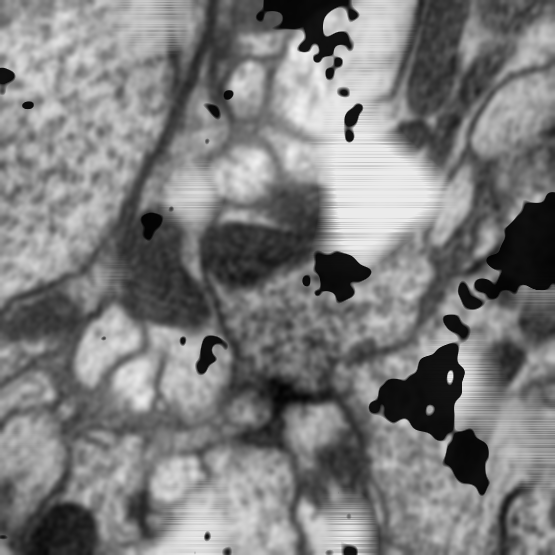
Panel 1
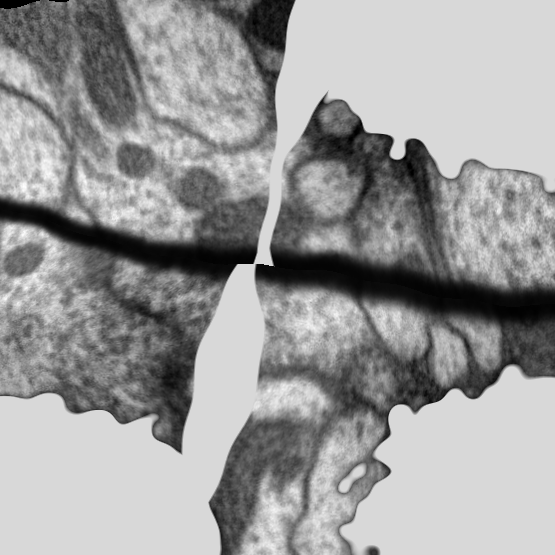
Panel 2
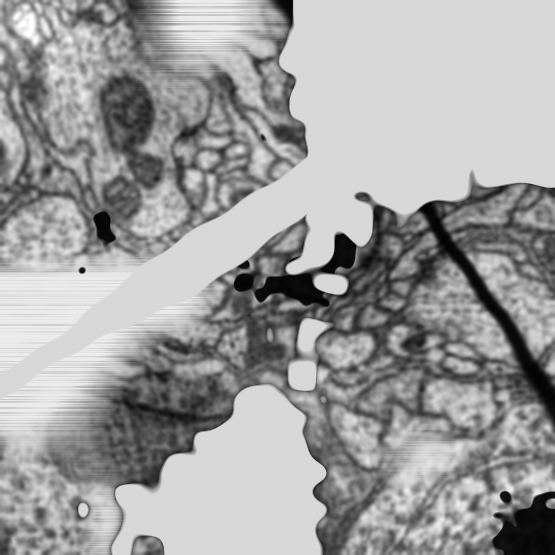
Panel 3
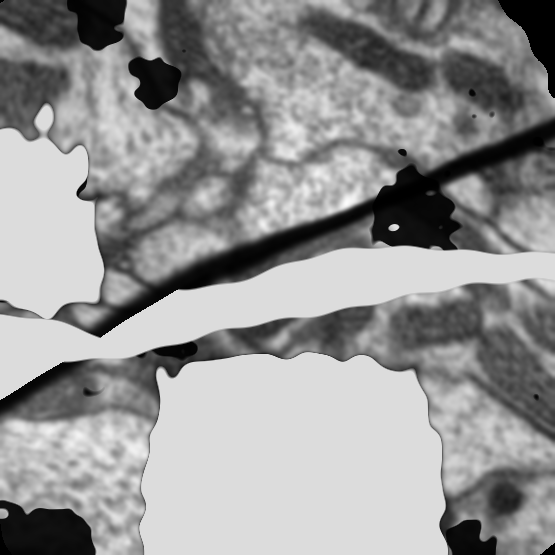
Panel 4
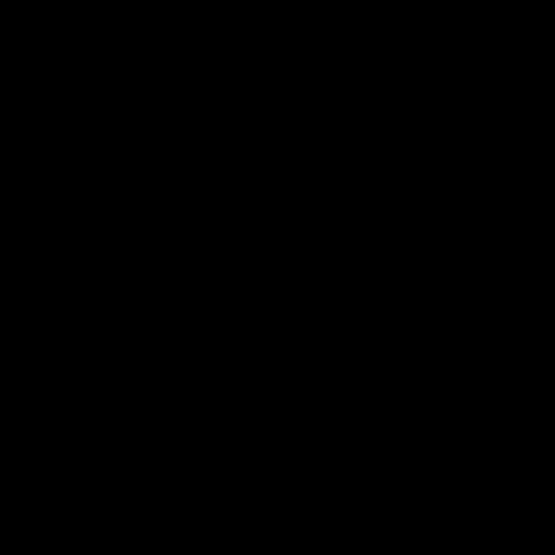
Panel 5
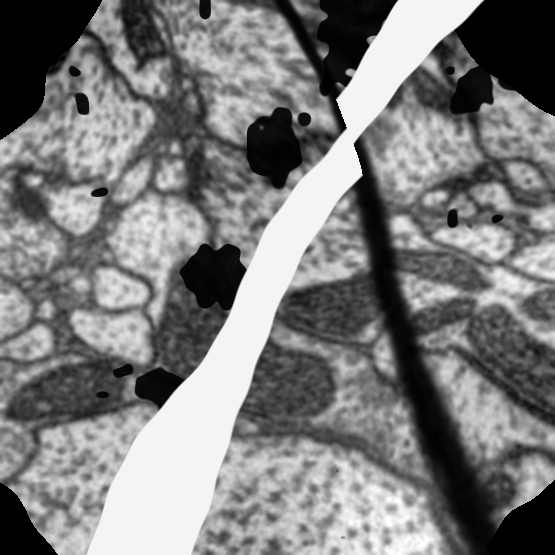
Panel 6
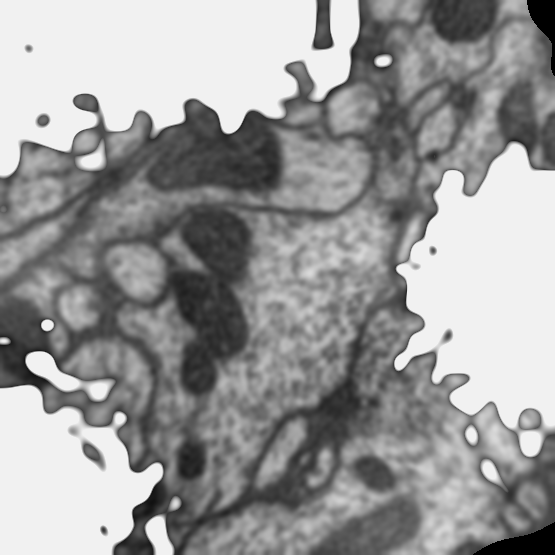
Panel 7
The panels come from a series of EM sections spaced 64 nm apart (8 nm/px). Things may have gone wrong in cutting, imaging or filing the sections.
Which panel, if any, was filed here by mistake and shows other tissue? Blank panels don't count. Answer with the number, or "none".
3

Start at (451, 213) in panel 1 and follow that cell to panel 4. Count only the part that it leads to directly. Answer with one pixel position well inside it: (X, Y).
(463, 184)

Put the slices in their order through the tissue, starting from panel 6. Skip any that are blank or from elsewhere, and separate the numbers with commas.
6, 4, 1, 2, 7

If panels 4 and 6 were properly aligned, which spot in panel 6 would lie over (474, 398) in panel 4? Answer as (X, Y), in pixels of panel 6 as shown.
(458, 374)

